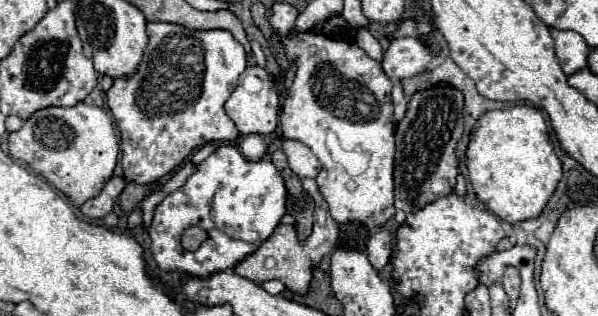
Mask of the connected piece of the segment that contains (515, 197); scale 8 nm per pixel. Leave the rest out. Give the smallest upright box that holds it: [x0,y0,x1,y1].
[466,104,562,224]

